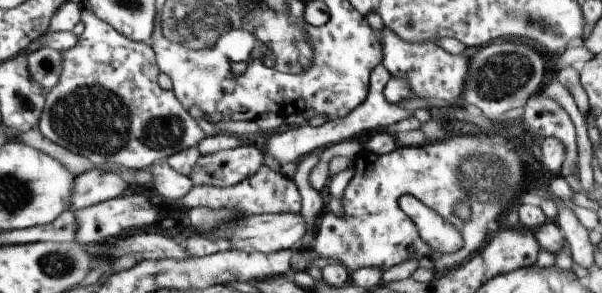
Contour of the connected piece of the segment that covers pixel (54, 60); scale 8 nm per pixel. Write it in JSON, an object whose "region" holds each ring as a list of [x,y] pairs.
{"region":[[[42,48],[27,55],[28,73],[36,79],[44,89],[57,85],[62,73],[62,55],[54,49]]]}

